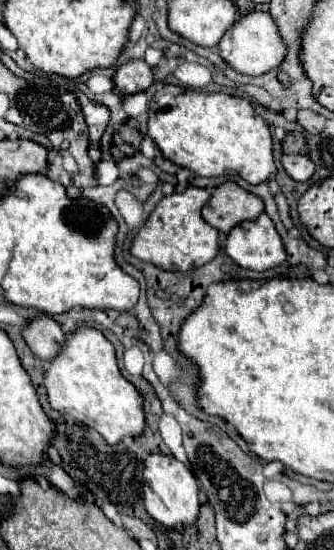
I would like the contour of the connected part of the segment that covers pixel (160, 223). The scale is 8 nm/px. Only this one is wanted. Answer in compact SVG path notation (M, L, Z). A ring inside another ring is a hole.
M194 186L182 194L174 192L172 196L164 196L146 224L138 230L130 248L132 256L152 262L158 268L168 268L170 272L192 272L212 262L220 252L220 234L202 218L202 208L208 198L208 190Z

